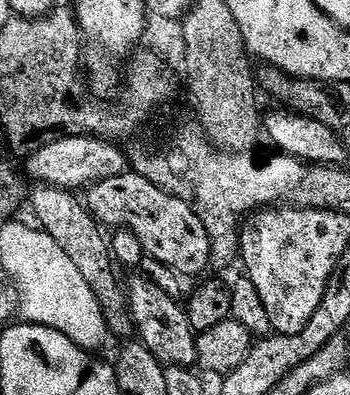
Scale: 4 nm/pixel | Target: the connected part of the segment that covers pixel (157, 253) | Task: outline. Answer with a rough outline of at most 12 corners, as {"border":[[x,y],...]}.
{"border":[[125,170],[95,181],[88,211],[132,231],[151,259],[200,272],[212,251],[198,214]]}

